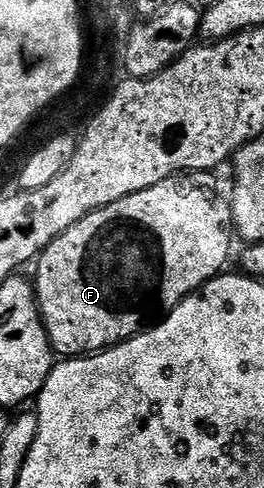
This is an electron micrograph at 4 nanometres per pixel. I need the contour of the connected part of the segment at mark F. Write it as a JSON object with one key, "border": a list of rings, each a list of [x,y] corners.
{"border":[[[185,172],[177,176],[171,176],[167,180],[157,182],[157,186],[149,186],[149,190],[141,190],[137,194],[129,194],[117,202],[113,202],[104,208],[98,208],[93,214],[81,218],[65,234],[61,234],[38,257],[39,269],[33,275],[33,283],[37,289],[39,312],[43,315],[43,324],[47,328],[47,337],[51,339],[52,349],[60,357],[78,358],[96,352],[102,352],[105,348],[111,348],[122,340],[132,340],[141,332],[154,328],[159,321],[197,289],[208,284],[224,271],[227,259],[231,256],[231,236],[233,237],[233,221],[231,218],[231,202],[225,195],[219,193],[219,184],[214,180],[211,172]]]}

